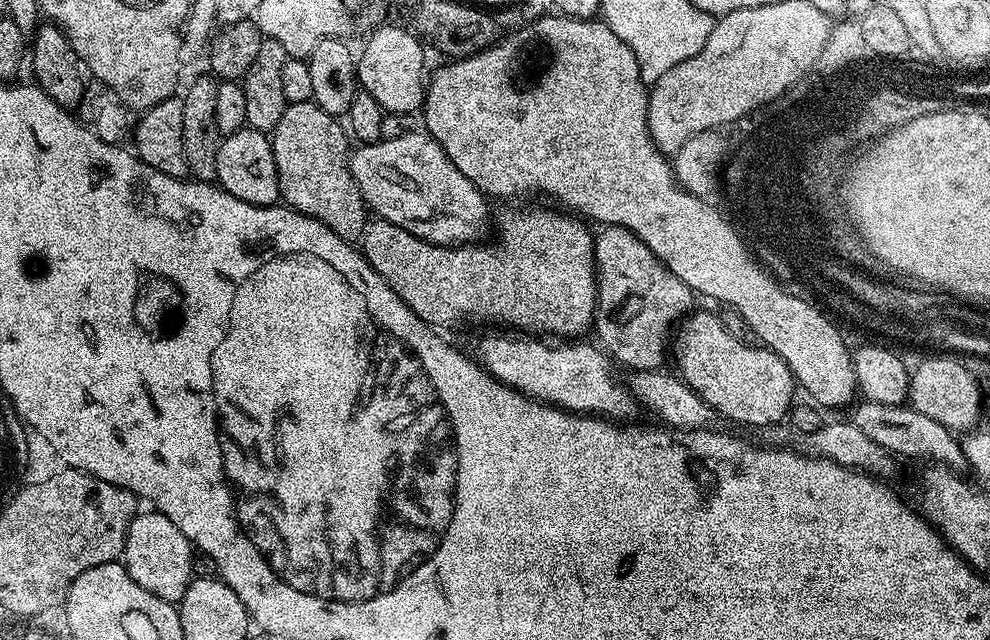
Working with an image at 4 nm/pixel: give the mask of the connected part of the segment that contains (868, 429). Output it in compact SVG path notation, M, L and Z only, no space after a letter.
M864 400L857 403L855 408L853 414L850 414L850 420L867 438L886 448L895 457L900 458L901 455L908 458L931 457L937 465L948 467L952 471L962 472L967 469L967 460L959 439L941 423L914 411L911 406L906 404L886 406L884 403L870 403Z

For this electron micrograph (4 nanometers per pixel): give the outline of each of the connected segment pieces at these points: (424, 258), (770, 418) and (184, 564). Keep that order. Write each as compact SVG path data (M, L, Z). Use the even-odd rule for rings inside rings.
M524 208L521 212L504 212L500 216L500 237L497 238L496 244L492 244L487 248L487 243L477 242L474 244L466 244L463 246L445 246L442 244L428 244L422 238L418 238L414 234L410 234L406 230L402 230L398 226L394 226L390 222L381 220L379 218L372 218L367 221L364 225L364 234L362 237L362 251L370 262L370 266L374 266L374 270L378 270L378 274L382 274L382 278L387 282L389 286L394 290L394 294L398 294L398 298L402 298L402 302L406 302L406 306L410 306L410 310L414 310L414 314L418 318L422 318L422 322L431 324L433 328L437 330L445 330L444 328L456 328L459 324L492 324L488 326L495 326L500 330L515 330L520 334L535 334L540 338L580 338L584 331L591 329L593 327L595 318L596 318L596 305L598 303L596 298L596 259L594 258L594 246L592 241L594 239L594 232L583 219L577 218L572 214L565 214L563 211L555 210L556 212L547 212L544 208Z
M696 310L675 329L670 356L676 359L674 368L683 381L724 419L733 425L753 424L756 430L761 430L787 417L794 405L794 381L791 370L778 354L763 346L752 347L730 334L725 321L714 313Z
M155 510L147 511L141 511L129 524L122 555L124 569L142 590L150 590L150 594L162 598L167 604L179 605L194 579L192 543L174 522L170 522L170 518Z

